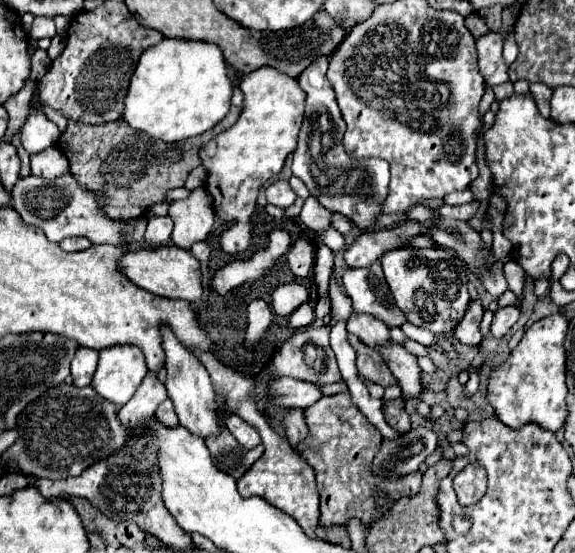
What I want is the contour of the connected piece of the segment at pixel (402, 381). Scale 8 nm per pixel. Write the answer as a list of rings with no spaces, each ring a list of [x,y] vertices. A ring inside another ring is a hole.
[[[390,343],[388,347],[378,347],[378,353],[386,359],[392,375],[398,379],[404,401],[420,401],[422,395],[422,371],[418,359],[410,355],[402,345]]]

